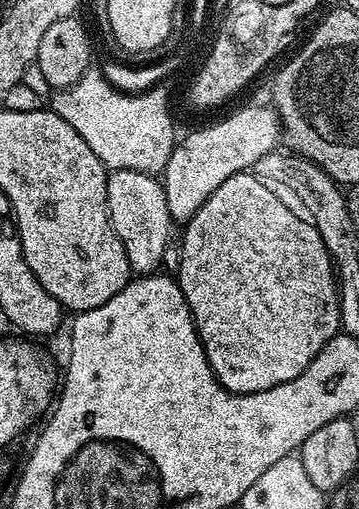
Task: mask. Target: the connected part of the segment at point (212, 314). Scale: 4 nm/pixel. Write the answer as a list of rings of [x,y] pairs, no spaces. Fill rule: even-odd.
[[[250,171],[225,179],[183,229],[176,280],[218,382],[233,393],[255,393],[296,379],[340,329],[334,263],[320,231],[292,215]]]

